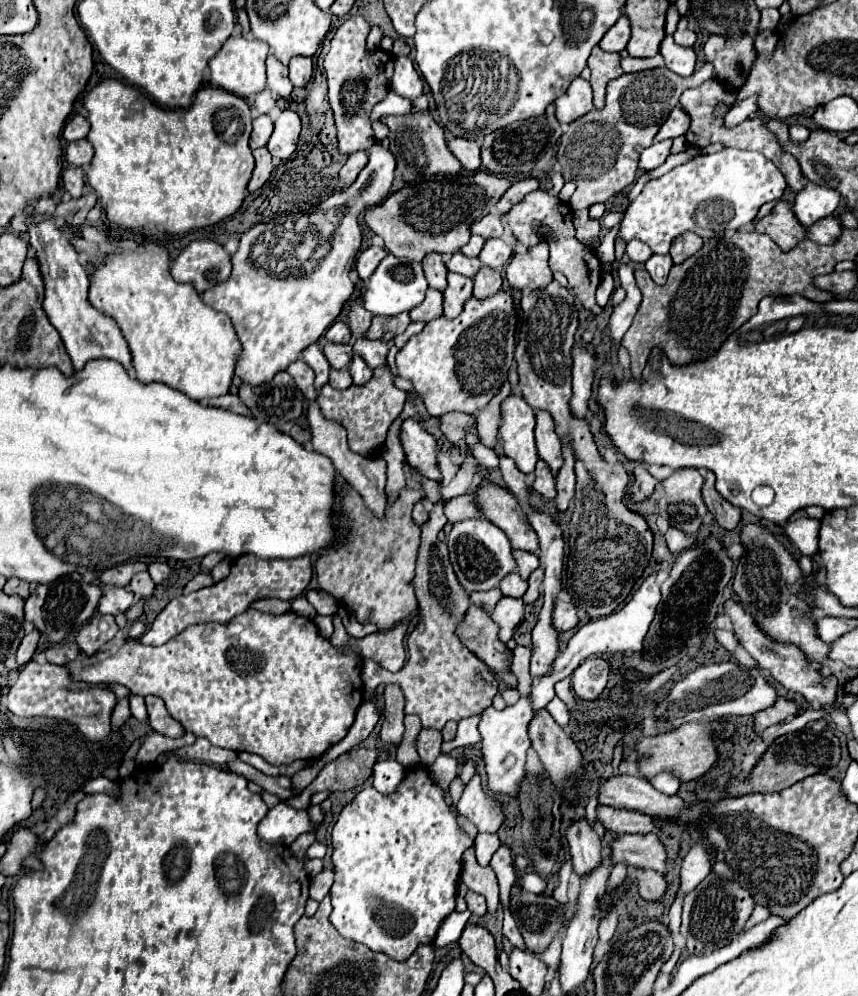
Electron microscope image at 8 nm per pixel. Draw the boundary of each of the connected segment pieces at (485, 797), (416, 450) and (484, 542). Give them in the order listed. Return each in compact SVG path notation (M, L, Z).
M478 774L466 784L456 810L476 824L478 832L496 832L504 824L502 804L482 788Z
M408 418L402 424L402 446L406 452L406 460L408 464L422 476L426 476L428 480L436 480L442 482L442 474L438 470L438 460L436 460L436 450L438 444L434 440L434 436L430 436L422 424L418 424L416 420Z
M470 518L456 522L448 534L448 550L450 550L452 568L458 576L460 586L466 592L494 588L506 574L516 570L516 560L512 556L510 540L498 526L494 526L486 518L476 518L476 520Z

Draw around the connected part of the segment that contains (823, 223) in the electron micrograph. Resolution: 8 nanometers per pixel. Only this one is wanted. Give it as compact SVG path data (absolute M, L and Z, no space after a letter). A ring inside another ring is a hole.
M828 216L828 218L820 218L820 222L814 222L812 226L808 226L806 238L812 242L820 242L820 244L832 244L840 236L840 232L842 232L842 226L840 226L838 218Z

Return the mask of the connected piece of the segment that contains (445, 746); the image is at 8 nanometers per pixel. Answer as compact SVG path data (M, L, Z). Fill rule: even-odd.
M480 715L468 717L458 722L456 737L450 742L443 742L441 752L449 753L452 749L471 746L481 741L478 730Z

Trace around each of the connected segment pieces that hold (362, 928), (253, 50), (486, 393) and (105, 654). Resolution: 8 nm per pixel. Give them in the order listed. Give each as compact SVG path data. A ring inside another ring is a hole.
M428 766L406 768L404 782L392 794L364 788L344 806L332 830L334 884L330 888L330 922L342 938L360 942L392 960L408 960L420 944L432 944L442 920L456 906L462 856L474 840L458 826L456 814L446 804L446 792L432 778Z
M230 36L220 52L210 60L210 82L218 88L224 88L236 96L248 98L250 94L262 92L266 86L266 66L264 60L268 56L268 46L260 40L248 40L244 36Z
M502 290L484 300L468 298L458 318L434 318L424 324L420 334L406 342L396 354L398 374L412 380L430 416L440 418L452 410L474 414L490 402L508 376L516 348L516 324L518 314L510 292Z
M246 610L226 624L194 624L158 648L144 646L140 640L126 642L120 648L108 644L104 650L92 656L80 654L80 658L64 666L70 678L78 682L116 682L126 686L132 694L154 694L164 700L168 712L184 730L198 738L208 738L220 748L258 754L274 766L292 764L296 760L318 760L348 734L356 710L364 702L364 684L360 678L362 658L350 648L340 650L332 646L330 640L318 632L312 618L294 612L276 616Z

